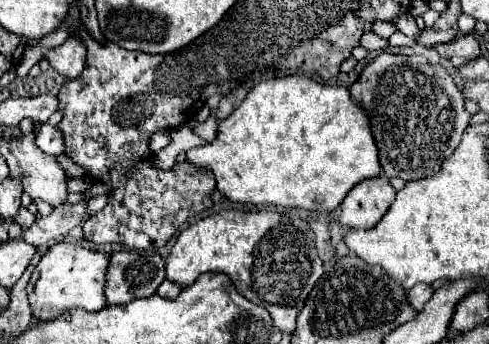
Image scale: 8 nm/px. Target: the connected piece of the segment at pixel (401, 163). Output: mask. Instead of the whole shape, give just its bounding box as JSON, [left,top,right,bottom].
[350,53,472,181]

